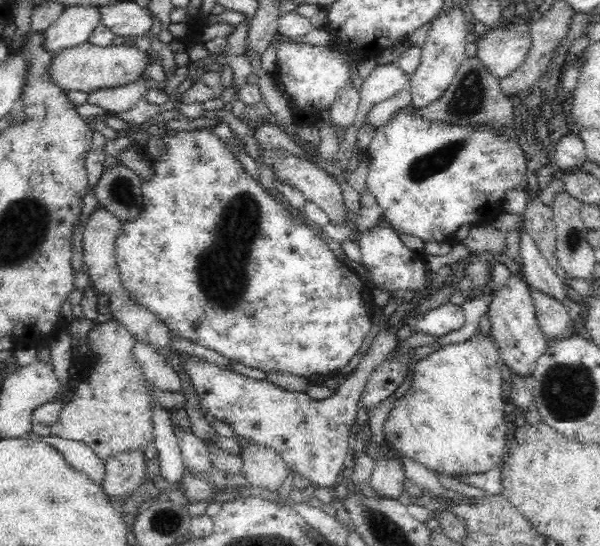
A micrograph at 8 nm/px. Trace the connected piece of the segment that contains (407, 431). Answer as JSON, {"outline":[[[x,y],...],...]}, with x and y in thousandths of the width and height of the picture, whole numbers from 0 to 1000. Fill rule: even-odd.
{"outline":[[[800,604],[792,608],[777,625],[750,630],[738,637],[720,645],[712,654],[695,661],[687,674],[687,700],[683,711],[667,727],[658,729],[655,734],[655,745],[647,755],[643,771],[640,773],[640,784],[637,788],[640,808],[645,817],[655,821],[663,837],[678,837],[698,848],[698,852],[708,852],[715,863],[723,863],[732,868],[747,868],[748,872],[762,870],[795,870],[797,866],[812,866],[818,857],[832,853],[837,844],[837,837],[845,815],[842,793],[847,788],[847,777],[842,773],[842,734],[838,734],[838,690],[835,689],[835,672],[832,670],[832,634],[828,634],[828,623],[822,619],[818,608],[805,612]]]}

